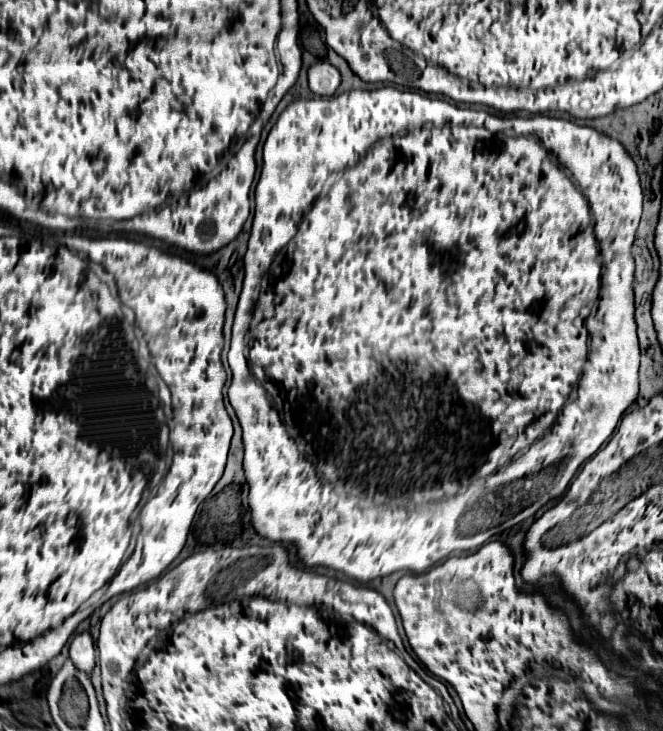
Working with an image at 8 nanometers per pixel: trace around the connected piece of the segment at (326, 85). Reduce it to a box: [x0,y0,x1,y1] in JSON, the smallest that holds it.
[308,62,340,96]

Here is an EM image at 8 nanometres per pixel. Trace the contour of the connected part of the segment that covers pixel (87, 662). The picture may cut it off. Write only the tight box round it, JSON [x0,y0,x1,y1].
[70,632,96,674]

